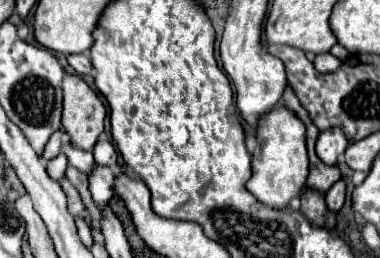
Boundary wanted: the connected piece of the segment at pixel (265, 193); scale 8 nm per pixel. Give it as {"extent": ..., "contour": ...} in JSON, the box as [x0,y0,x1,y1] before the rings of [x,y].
{"extent":[247,106,309,210],"contour":[[[277,106],[267,116],[261,118],[257,128],[257,148],[251,160],[253,174],[247,182],[247,190],[265,206],[275,210],[289,208],[289,202],[303,194],[307,174],[309,174],[309,160],[305,148],[305,124],[287,108]]]}

